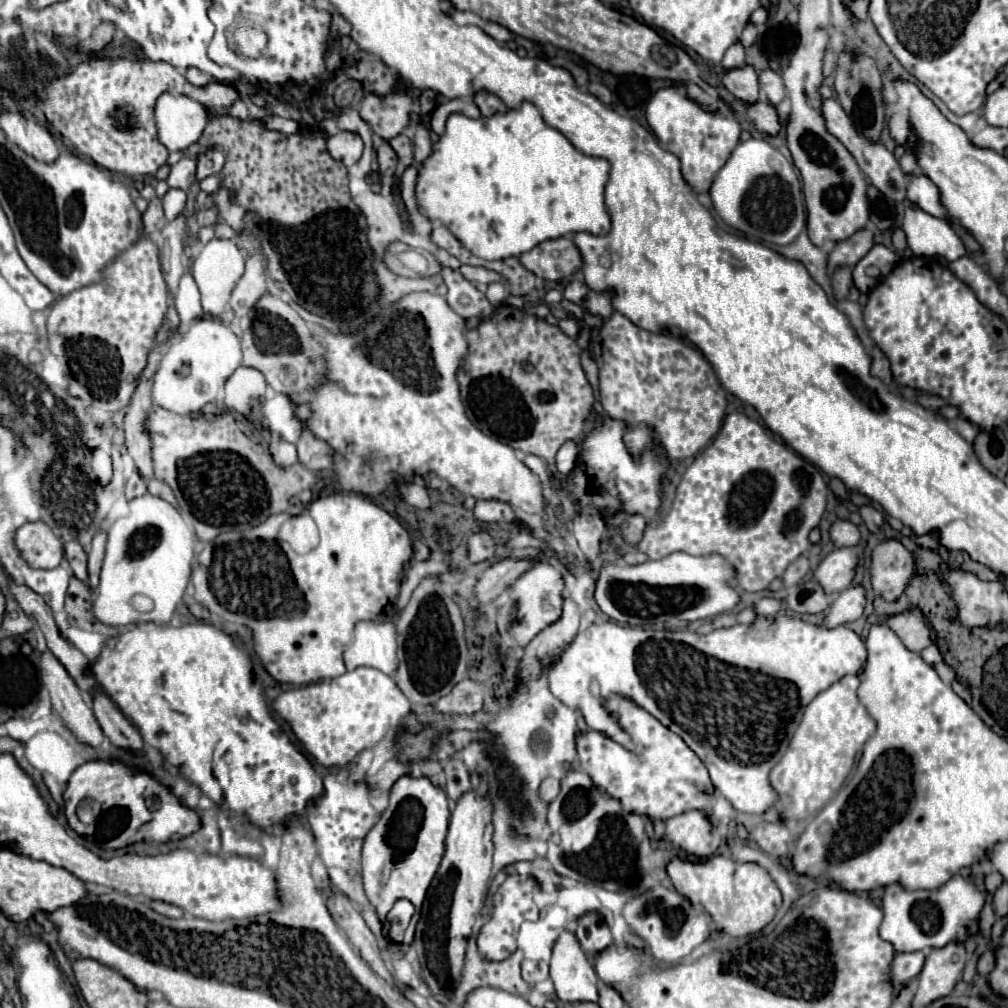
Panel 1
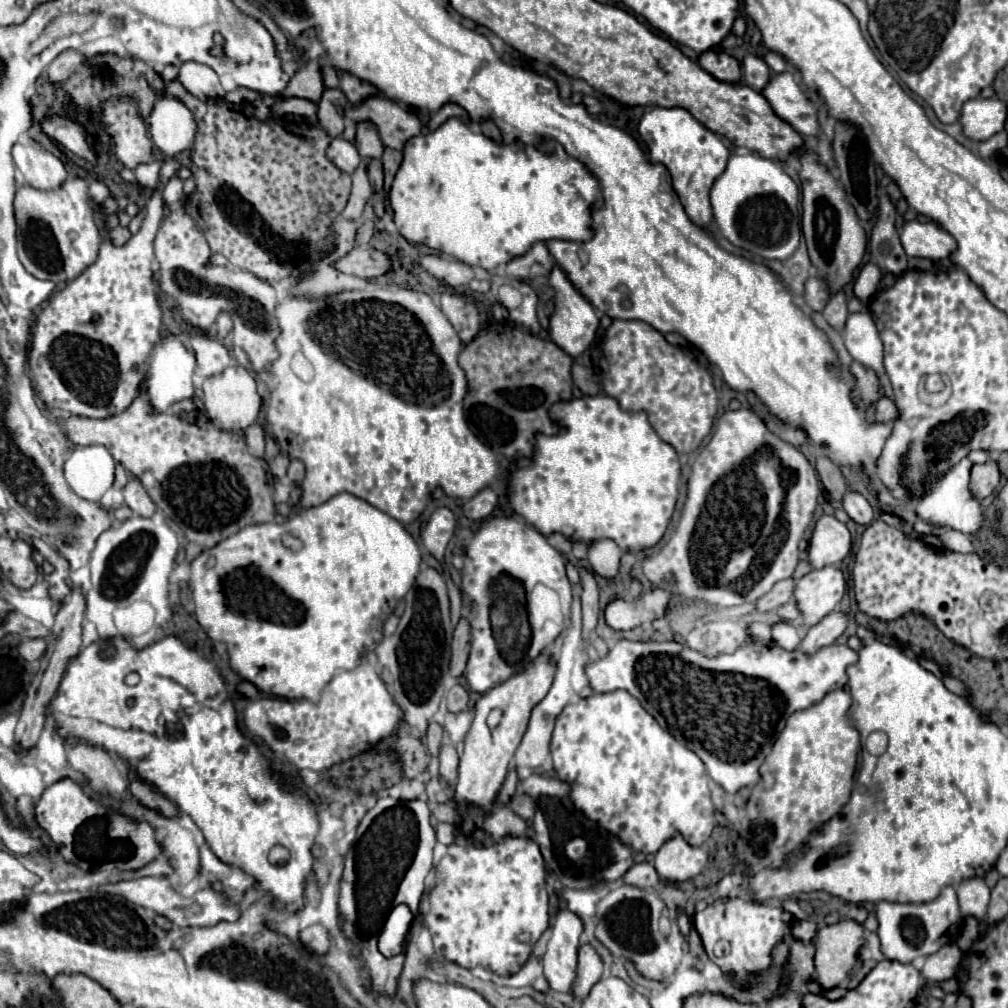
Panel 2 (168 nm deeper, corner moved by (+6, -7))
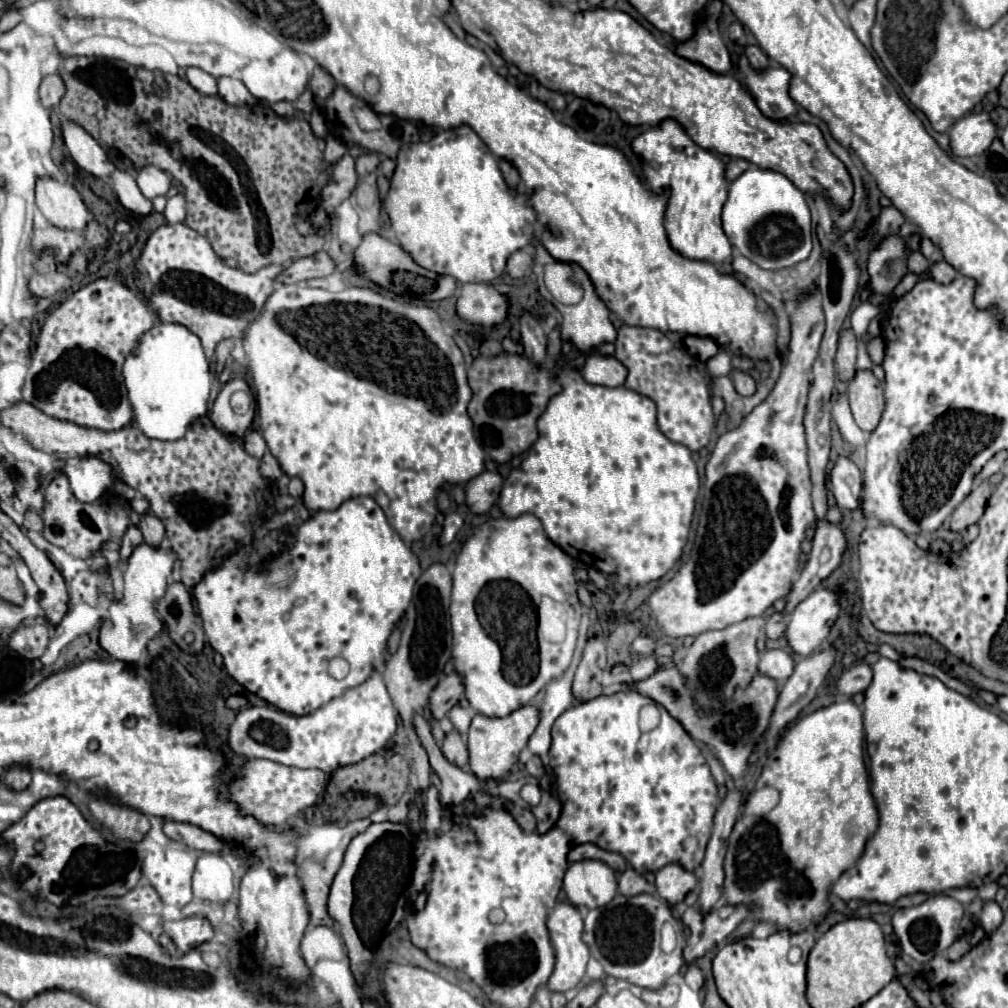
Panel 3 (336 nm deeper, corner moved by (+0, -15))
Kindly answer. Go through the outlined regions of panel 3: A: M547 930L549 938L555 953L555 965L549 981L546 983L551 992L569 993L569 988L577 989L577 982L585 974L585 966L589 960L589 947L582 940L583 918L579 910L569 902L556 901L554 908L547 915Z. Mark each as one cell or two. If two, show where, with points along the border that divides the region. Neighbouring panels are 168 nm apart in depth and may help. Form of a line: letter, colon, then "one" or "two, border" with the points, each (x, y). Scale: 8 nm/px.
A: one

